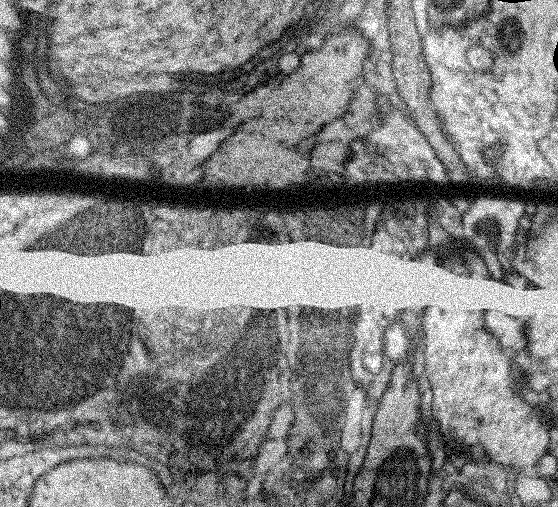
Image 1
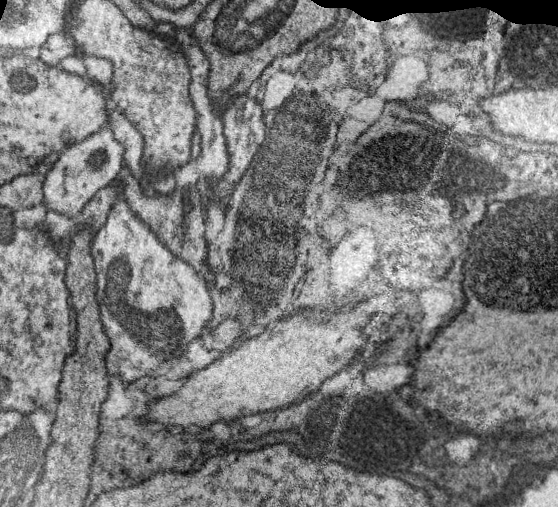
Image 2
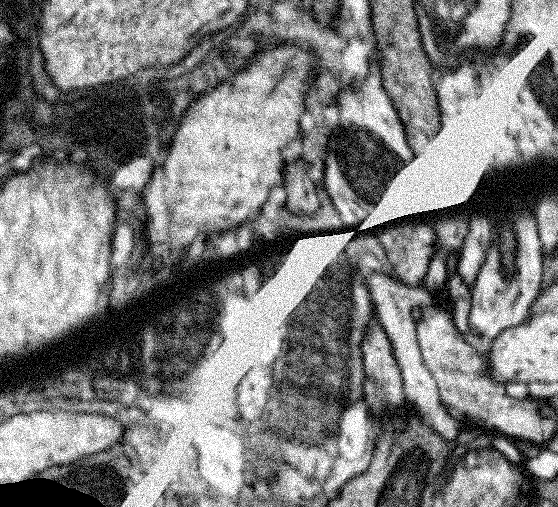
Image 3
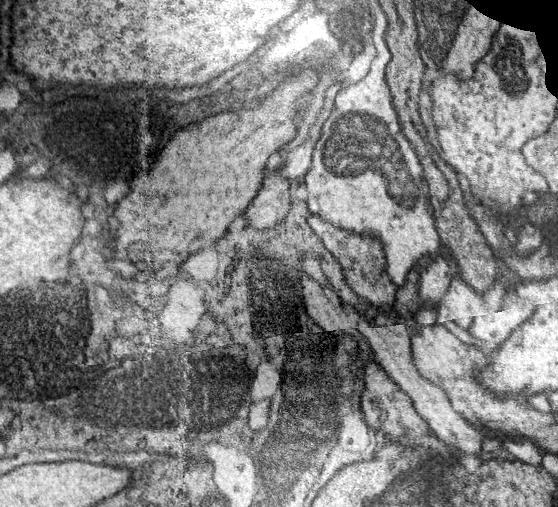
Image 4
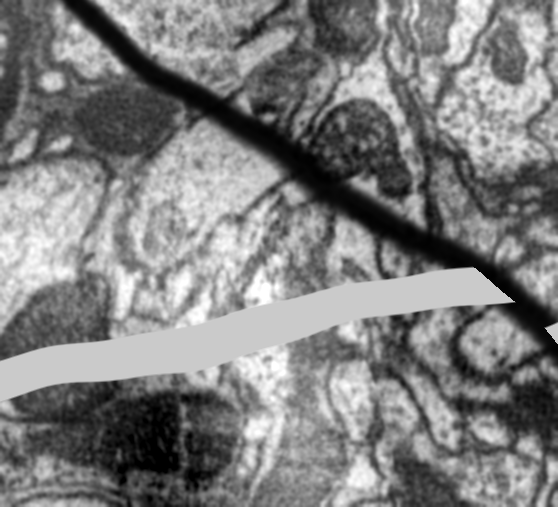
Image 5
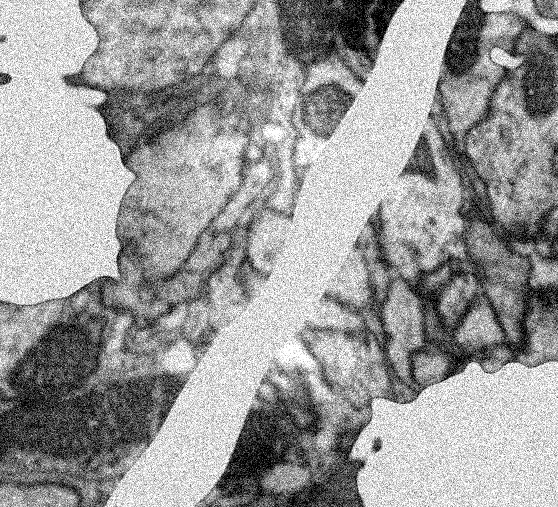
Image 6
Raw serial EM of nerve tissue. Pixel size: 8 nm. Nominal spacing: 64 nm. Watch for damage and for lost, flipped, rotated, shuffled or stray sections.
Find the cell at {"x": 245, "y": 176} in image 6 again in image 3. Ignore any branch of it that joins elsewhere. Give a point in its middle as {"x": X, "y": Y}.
{"x": 301, "y": 190}

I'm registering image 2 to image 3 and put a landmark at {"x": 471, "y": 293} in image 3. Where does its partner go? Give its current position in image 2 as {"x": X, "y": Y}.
{"x": 124, "y": 164}

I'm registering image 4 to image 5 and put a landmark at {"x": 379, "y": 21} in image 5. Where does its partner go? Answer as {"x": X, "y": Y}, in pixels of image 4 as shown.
{"x": 382, "y": 40}

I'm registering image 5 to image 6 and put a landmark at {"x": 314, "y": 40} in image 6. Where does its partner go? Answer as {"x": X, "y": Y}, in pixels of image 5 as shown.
{"x": 357, "y": 50}

